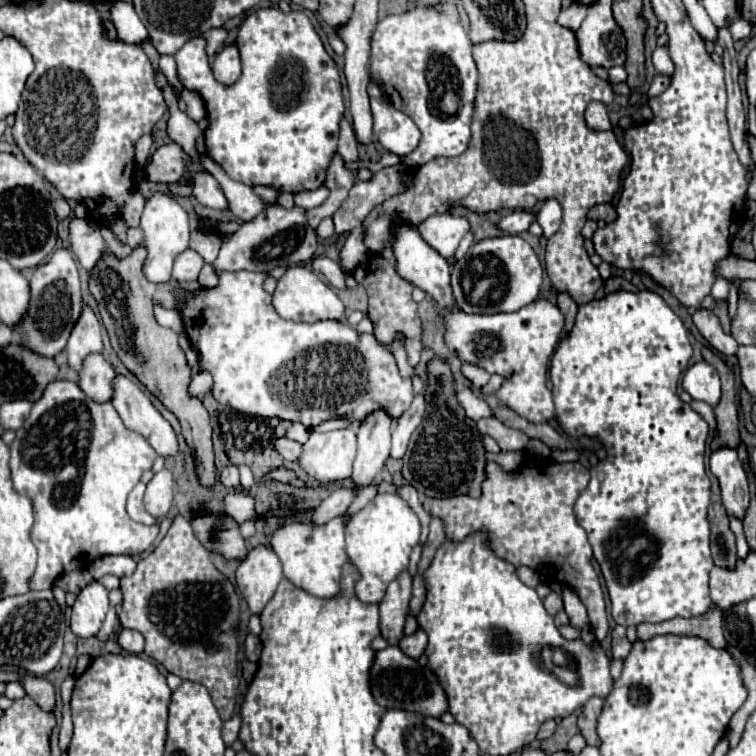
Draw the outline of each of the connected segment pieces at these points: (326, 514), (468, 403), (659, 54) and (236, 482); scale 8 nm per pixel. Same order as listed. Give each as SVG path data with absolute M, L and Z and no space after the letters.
M336 489L312 513L312 525L326 525L330 519L342 515L354 499L354 489Z
M470 387L456 389L456 399L458 399L460 407L468 413L468 417L474 421L492 415L492 407L486 403L486 399L482 395L474 393Z
M658 47L658 49L652 53L652 63L654 63L658 75L670 75L674 63L672 63L672 59L670 59L670 55L668 55L668 47Z
M228 465L222 475L220 481L228 487L228 489L240 489L240 477L238 477L238 467L236 465Z

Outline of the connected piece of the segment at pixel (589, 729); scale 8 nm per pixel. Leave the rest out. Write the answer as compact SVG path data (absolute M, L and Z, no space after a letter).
M592 697L592 699L588 699L588 703L584 705L584 709L578 717L578 729L588 745L600 745L600 739L596 735L596 719L602 711L602 705L604 705L604 701L600 697Z

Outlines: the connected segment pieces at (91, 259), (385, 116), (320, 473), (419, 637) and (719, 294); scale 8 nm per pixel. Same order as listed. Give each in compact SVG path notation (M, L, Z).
M74 217L70 219L68 231L70 231L68 239L74 255L78 257L82 267L90 271L96 265L96 259L100 259L100 255L104 253L104 239L100 235L98 225L90 219Z
M374 81L368 83L370 105L374 115L374 135L378 137L380 145L398 157L406 157L412 153L420 143L420 129L416 123L402 111L398 111L382 87Z
M338 429L330 433L310 433L310 439L302 445L298 465L328 485L344 481L352 475L352 463L356 457L356 433L354 429Z
M418 629L416 635L404 637L398 647L404 651L404 655L408 655L408 657L412 657L412 659L420 659L420 655L422 655L424 649L426 649L426 643L428 643L428 639L426 639L424 631Z
M720 277L720 279L714 283L710 295L712 295L714 301L724 301L724 299L728 299L728 281L726 281L724 277Z

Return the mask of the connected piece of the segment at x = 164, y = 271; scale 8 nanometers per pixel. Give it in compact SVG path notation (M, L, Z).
M154 193L150 199L146 199L146 207L142 213L140 227L144 231L144 243L148 249L146 261L144 261L144 275L152 283L168 283L172 279L172 263L174 259L188 249L188 215L182 209L182 205L168 193Z

